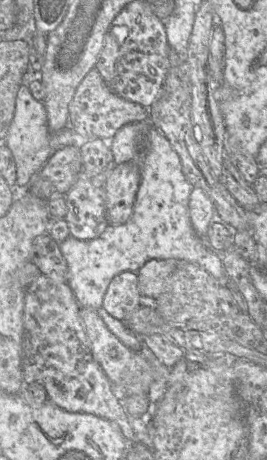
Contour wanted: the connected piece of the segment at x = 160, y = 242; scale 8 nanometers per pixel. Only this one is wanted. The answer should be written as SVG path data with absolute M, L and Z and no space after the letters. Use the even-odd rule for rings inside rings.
M151 126L148 128L146 132L143 133L142 136L142 147L143 151L140 152L140 160L137 160L137 166L142 168L142 171L140 171L140 184L139 188L136 194L136 199L135 203L133 206L133 213L131 215L131 218L124 224L120 225L113 225L110 224L106 230L97 238L94 238L92 240L79 240L74 237L68 237L65 239L62 243L60 243L60 250L67 262L68 266L68 285L72 289L75 298L78 302L78 304L81 307L86 307L93 309L97 311L100 307L103 306L103 301L104 297L106 294L106 291L108 289L109 284L111 283L112 279L116 277L118 274L125 272L125 271L133 271L133 272L138 272L146 262L152 260L152 259L157 259L157 260L166 260L166 259L174 259L174 260L180 260L180 261L187 261L191 263L195 263L205 269L208 273L210 273L215 279L217 279L222 285L227 286L227 281L228 281L228 274L225 271L225 268L222 265L221 262L221 255L220 253L217 253L214 251L208 244L207 241L200 238L196 232L194 231L191 221L190 221L190 214L189 214L189 197L192 189L194 186L186 179L183 171L182 171L182 166L181 166L181 161L176 153L176 151L172 148L171 144L167 140L167 138L160 132L159 129L157 129L154 126Z

